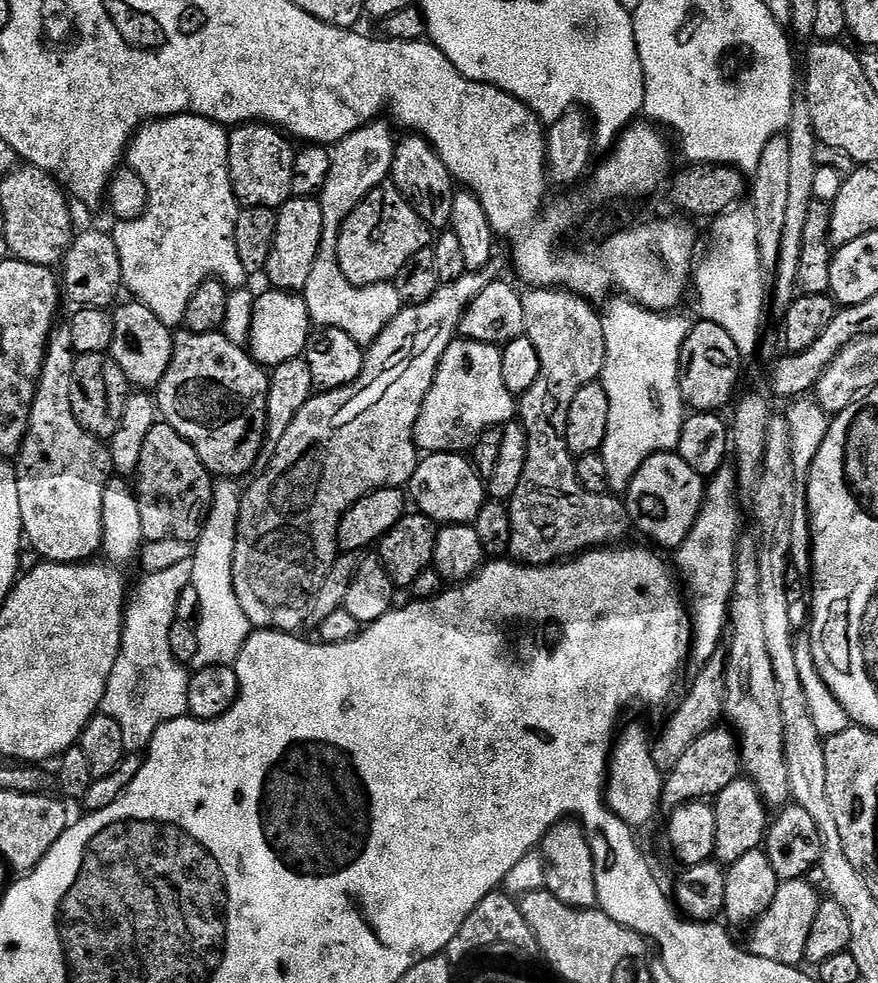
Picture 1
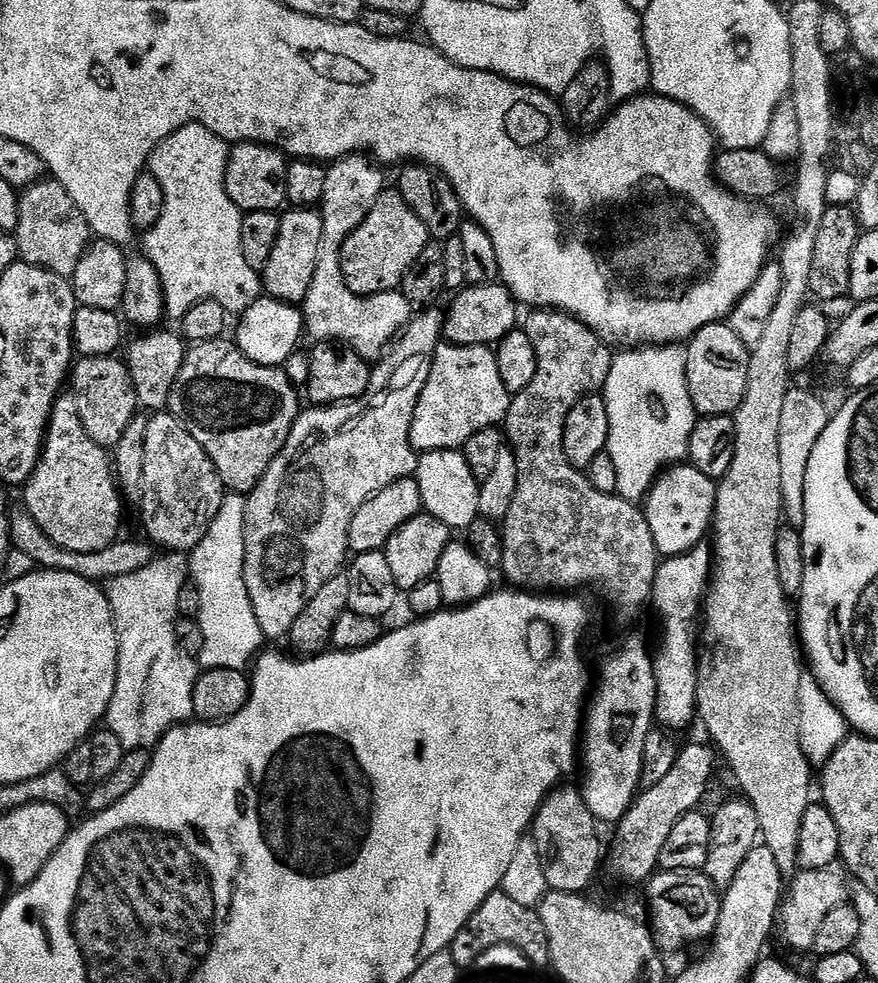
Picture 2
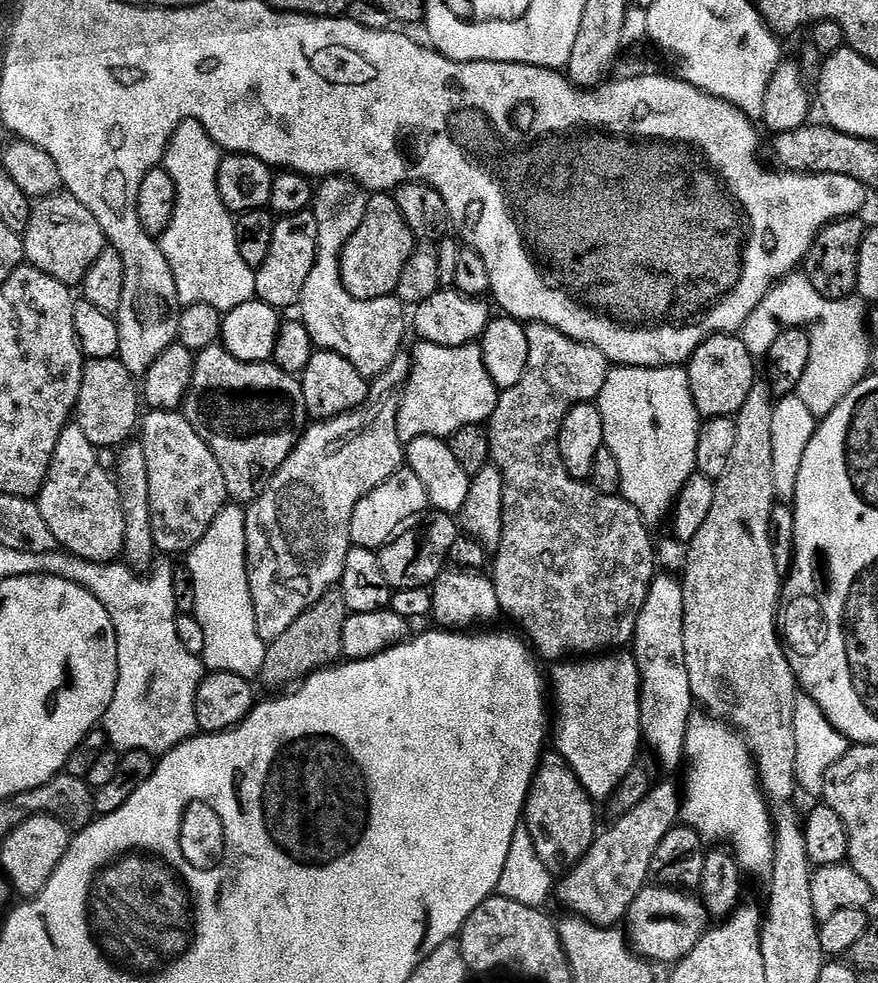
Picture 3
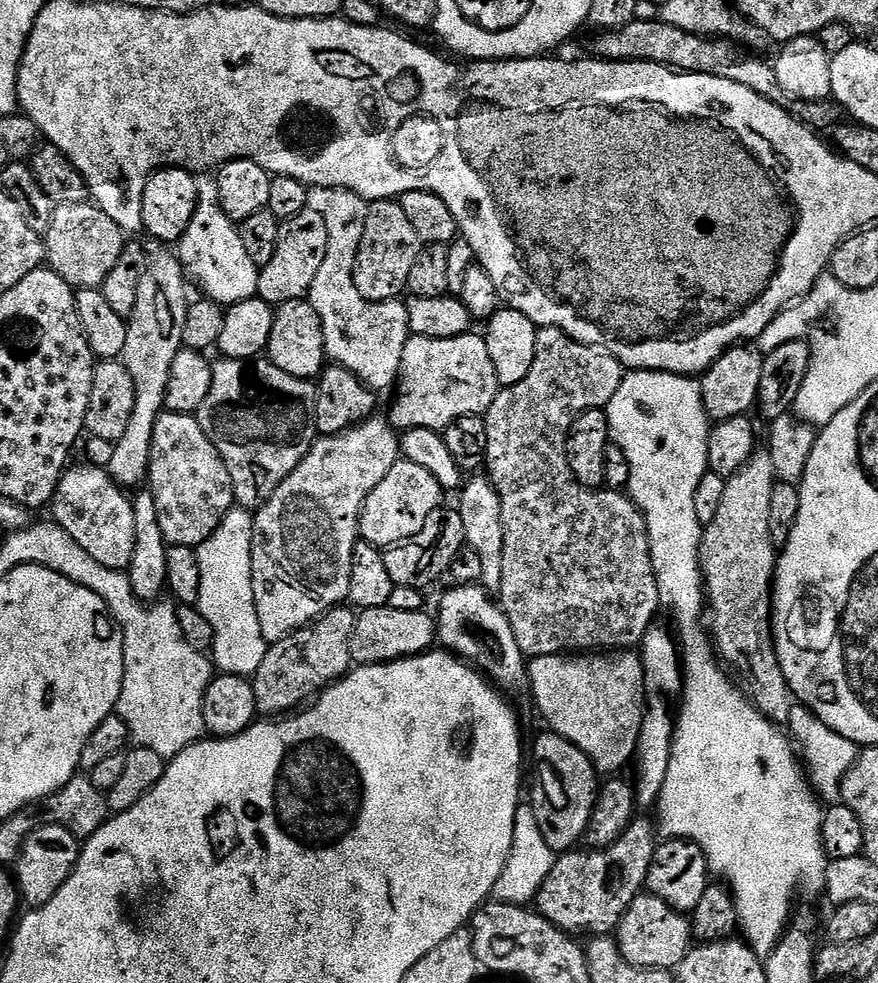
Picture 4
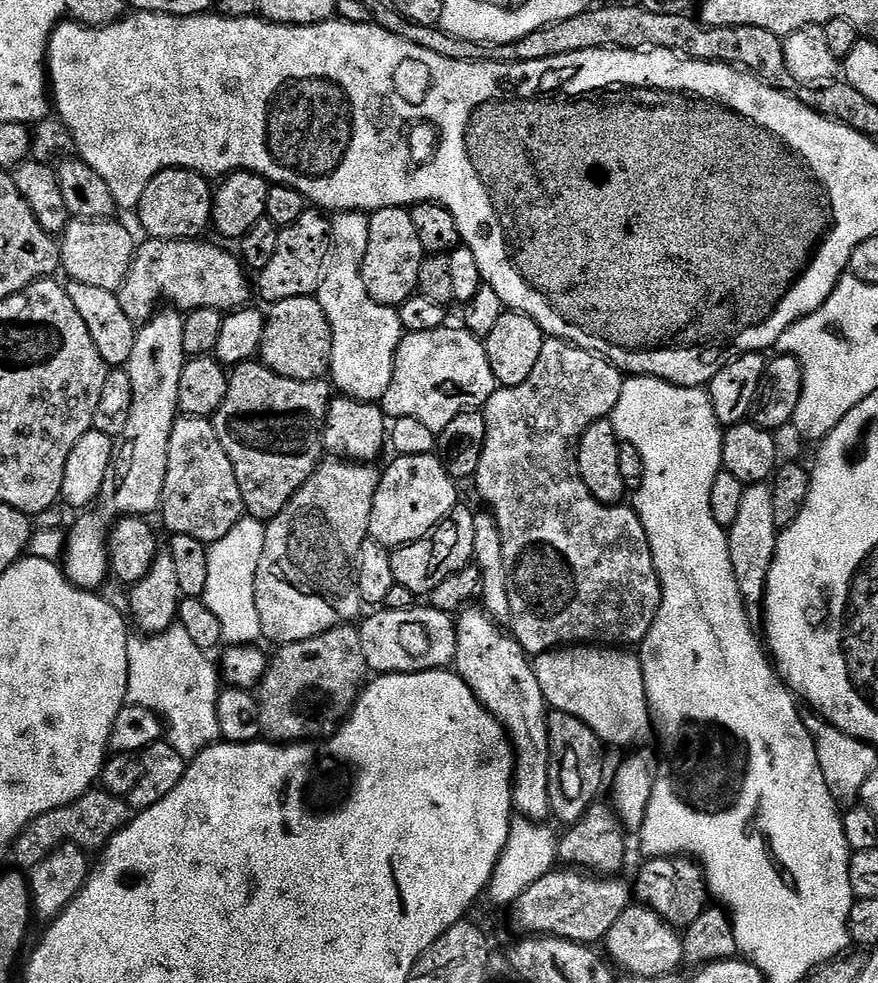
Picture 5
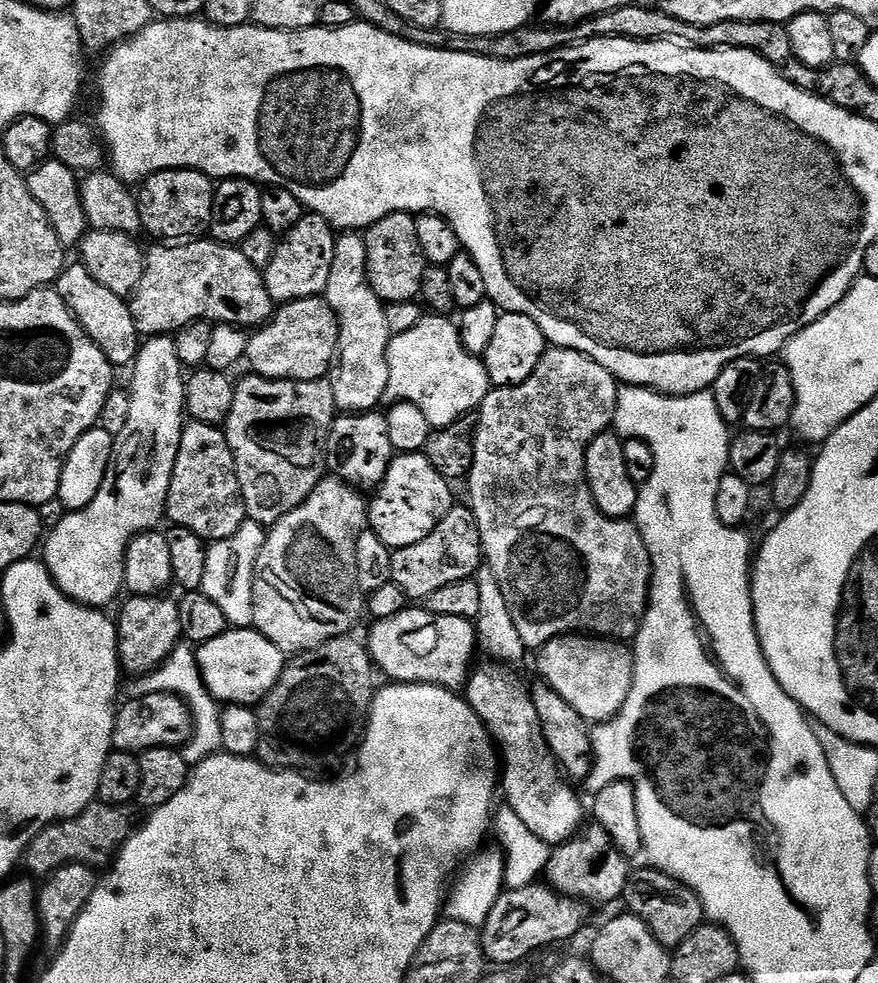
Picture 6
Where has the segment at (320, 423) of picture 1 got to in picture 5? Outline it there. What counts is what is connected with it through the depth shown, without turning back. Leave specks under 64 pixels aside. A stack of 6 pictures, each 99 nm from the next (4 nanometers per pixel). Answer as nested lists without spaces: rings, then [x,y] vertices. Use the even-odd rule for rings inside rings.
[[[360,462],[332,463],[336,464],[321,463],[303,489],[277,516],[267,521],[264,529],[262,562],[258,562],[256,575],[256,605],[264,631],[263,639],[273,640],[276,646],[314,638],[340,624],[355,621],[362,612],[356,604],[364,603],[354,594],[350,568],[356,568],[357,551],[369,537],[370,509],[378,472]]]

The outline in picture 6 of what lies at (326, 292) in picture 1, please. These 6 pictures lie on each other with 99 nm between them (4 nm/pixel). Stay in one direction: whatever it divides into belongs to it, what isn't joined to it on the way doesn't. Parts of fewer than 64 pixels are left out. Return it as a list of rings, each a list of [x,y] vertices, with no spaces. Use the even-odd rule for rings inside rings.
[[[348,230],[337,235],[334,246],[334,266],[330,266],[330,282],[326,293],[328,305],[334,310],[340,327],[338,345],[338,367],[335,369],[336,381],[332,384],[332,392],[336,395],[336,404],[348,414],[368,414],[383,401],[388,394],[388,342],[393,334],[387,326],[385,301],[374,294],[368,284],[368,267],[366,266],[366,242],[363,235]]]

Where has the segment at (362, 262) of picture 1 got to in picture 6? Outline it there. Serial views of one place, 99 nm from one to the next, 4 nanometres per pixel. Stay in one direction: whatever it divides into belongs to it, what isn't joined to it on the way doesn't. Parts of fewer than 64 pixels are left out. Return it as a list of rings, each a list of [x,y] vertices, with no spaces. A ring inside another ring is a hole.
[[[395,212],[382,218],[363,233],[366,242],[368,284],[380,300],[391,304],[405,304],[420,296],[426,261],[418,240],[416,216],[410,212]]]

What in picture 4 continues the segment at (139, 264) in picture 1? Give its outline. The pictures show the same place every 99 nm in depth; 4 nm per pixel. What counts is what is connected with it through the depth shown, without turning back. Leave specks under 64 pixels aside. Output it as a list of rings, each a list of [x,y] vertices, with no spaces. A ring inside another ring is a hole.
[[[215,179],[200,184],[200,198],[194,218],[186,234],[178,241],[178,259],[184,266],[191,283],[201,288],[207,299],[225,306],[257,299],[260,267],[246,254],[242,246],[239,227],[220,205],[220,195]]]

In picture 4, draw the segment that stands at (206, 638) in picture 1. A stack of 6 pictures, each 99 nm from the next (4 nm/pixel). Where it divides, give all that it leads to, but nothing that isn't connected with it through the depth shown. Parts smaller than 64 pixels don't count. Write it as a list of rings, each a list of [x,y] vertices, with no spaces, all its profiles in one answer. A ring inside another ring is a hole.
[[[239,506],[222,518],[218,530],[195,549],[201,570],[201,592],[198,607],[214,630],[214,646],[210,653],[215,667],[226,675],[251,678],[255,676],[262,658],[270,647],[268,639],[258,626],[258,610],[254,602],[252,581],[252,525],[251,511]]]

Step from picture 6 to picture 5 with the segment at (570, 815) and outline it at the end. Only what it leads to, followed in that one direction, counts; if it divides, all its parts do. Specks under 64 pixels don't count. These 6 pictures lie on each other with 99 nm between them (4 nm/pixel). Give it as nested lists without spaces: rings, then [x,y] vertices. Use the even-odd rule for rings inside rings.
[[[469,606],[455,617],[456,622],[456,659],[454,661],[454,671],[457,676],[462,678],[462,682],[466,682],[466,686],[470,686],[470,690],[474,694],[474,698],[478,698],[478,702],[497,720],[504,731],[508,733],[508,743],[512,745],[514,753],[514,804],[518,809],[519,815],[528,816],[532,820],[541,822],[547,821],[550,816],[548,807],[548,714],[549,706],[544,700],[542,694],[542,686],[538,686],[538,678],[532,669],[532,660],[527,652],[522,650],[522,646],[515,640],[499,623],[491,618],[480,606]]]

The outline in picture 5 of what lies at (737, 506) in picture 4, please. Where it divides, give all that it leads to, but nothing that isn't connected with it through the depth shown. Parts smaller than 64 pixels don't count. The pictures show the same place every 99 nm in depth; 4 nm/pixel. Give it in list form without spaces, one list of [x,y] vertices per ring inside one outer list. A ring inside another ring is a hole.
[[[767,483],[753,484],[745,487],[738,516],[732,527],[727,529],[730,546],[730,562],[734,566],[734,578],[738,590],[749,605],[763,605],[764,591],[768,581],[768,571],[774,558],[778,529],[774,522],[774,498]]]

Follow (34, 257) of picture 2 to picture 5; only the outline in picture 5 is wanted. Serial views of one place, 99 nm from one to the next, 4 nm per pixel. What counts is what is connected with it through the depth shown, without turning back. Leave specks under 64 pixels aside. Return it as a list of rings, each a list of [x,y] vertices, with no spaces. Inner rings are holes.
[[[79,218],[69,221],[60,238],[60,260],[63,272],[65,271],[71,281],[88,286],[101,287],[117,293],[122,282],[128,277],[129,268],[138,247],[134,242],[133,234],[116,220],[86,221]]]

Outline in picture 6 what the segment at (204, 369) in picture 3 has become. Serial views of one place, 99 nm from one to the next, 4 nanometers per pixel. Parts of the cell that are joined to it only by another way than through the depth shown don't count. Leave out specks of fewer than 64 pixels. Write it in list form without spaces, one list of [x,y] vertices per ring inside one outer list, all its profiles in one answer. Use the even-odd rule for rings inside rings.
[[[248,374],[241,384],[235,385],[234,406],[222,431],[236,459],[236,473],[244,495],[248,519],[257,524],[271,526],[305,503],[311,492],[326,476],[326,448],[322,443],[328,439],[329,421],[316,412],[308,412],[304,400],[318,388],[314,381],[267,380],[255,374]]]

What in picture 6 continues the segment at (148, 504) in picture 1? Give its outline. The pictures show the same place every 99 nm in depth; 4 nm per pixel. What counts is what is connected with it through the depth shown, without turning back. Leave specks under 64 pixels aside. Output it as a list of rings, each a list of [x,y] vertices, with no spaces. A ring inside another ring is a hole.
[[[185,423],[178,446],[178,458],[174,462],[174,474],[170,478],[168,491],[167,519],[177,528],[193,531],[205,542],[225,540],[238,534],[240,527],[248,519],[244,505],[244,495],[240,489],[240,479],[236,473],[236,459],[223,431],[214,424]]]

